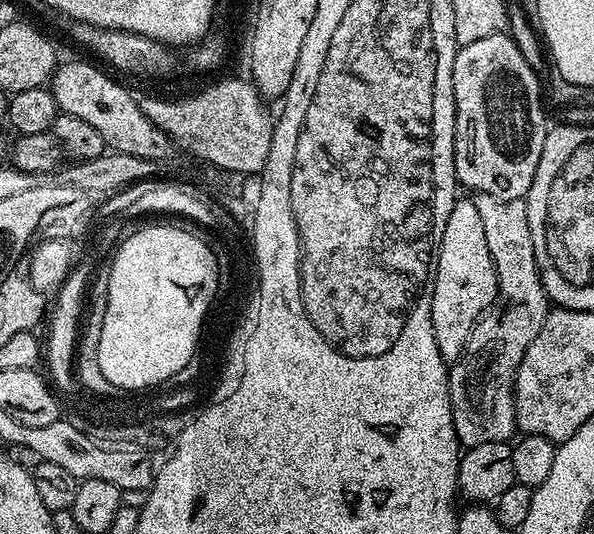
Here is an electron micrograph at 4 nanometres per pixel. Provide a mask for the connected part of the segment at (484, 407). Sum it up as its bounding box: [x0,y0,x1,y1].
[449,196,549,448]

